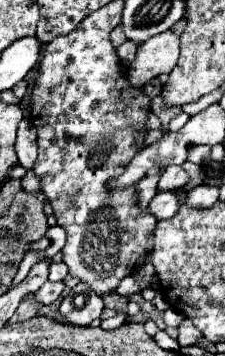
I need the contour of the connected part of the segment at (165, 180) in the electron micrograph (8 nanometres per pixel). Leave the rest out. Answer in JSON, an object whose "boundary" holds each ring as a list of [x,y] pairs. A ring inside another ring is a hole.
{"boundary":[[[171,165],[159,177],[159,191],[179,191],[179,187],[183,187],[185,183],[187,183],[187,173],[181,167]]]}

